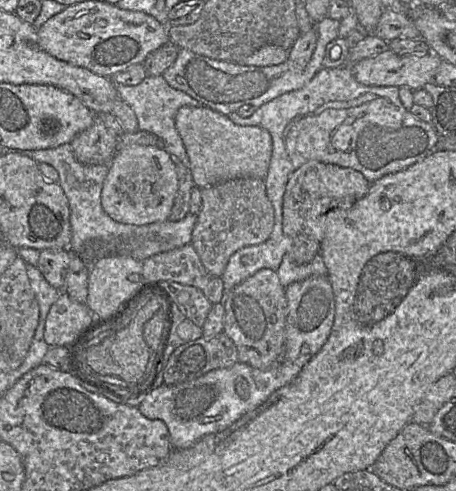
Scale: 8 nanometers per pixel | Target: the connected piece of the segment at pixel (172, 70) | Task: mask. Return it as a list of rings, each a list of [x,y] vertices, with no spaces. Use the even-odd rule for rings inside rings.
[[[325,17],[320,22],[316,23],[316,32],[317,32],[317,43],[315,50],[312,54],[312,57],[306,67],[301,71],[296,71],[295,68],[291,65],[291,61],[287,60],[279,65],[272,65],[272,66],[253,66],[253,65],[240,65],[236,62],[230,61],[223,61],[217,59],[211,59],[202,55],[198,55],[188,49],[179,48],[177,58],[175,59],[174,63],[167,68],[162,75],[159,76],[146,76],[139,84],[137,85],[123,85],[123,84],[114,84],[116,90],[118,92],[118,96],[121,100],[125,101],[128,105],[130,105],[135,112],[138,121],[139,131],[146,131],[149,133],[153,133],[158,136],[163,141],[163,149],[169,153],[175,160],[182,162],[184,165],[189,167],[189,157],[187,155],[185,146],[179,135],[176,127],[175,127],[175,115],[179,108],[183,106],[193,106],[193,107],[209,107],[210,109],[219,112],[228,116],[228,118],[235,124],[246,126],[246,125],[253,125],[259,126],[266,129],[271,137],[272,137],[272,156],[270,159],[270,165],[268,168],[267,175],[264,179],[265,186],[266,186],[266,193],[271,201],[273,208],[274,208],[274,226],[270,237],[263,243],[258,245],[250,245],[245,246],[239,250],[237,250],[229,259],[225,270],[222,275],[222,281],[224,284],[225,293],[226,291],[232,289],[239,283],[241,283],[246,278],[255,274],[258,270],[268,268],[274,271],[277,271],[281,265],[282,258],[286,253],[286,238],[283,234],[283,197],[286,190],[287,182],[292,175],[292,173],[297,170],[300,166],[305,164],[308,161],[320,161],[323,163],[335,164],[340,167],[347,167],[355,169],[361,172],[367,181],[371,184],[378,179],[382,178],[383,176],[391,173],[396,173],[402,170],[407,169],[411,165],[423,160],[430,154],[432,154],[437,149],[437,144],[439,142],[440,136],[433,127],[431,123],[427,123],[417,119],[413,116],[409,110],[404,108],[400,98],[399,98],[399,88],[395,86],[366,86],[359,83],[355,77],[353,76],[350,66],[344,66],[339,68],[323,68],[323,59],[325,55],[326,46],[331,41],[335,40],[338,37],[340,21],[332,19],[330,17]],[[245,105],[253,105],[257,109],[255,112],[249,117],[241,117],[237,114],[237,110]],[[244,255],[249,255],[253,259],[252,265],[243,265],[241,263],[241,257]]]

